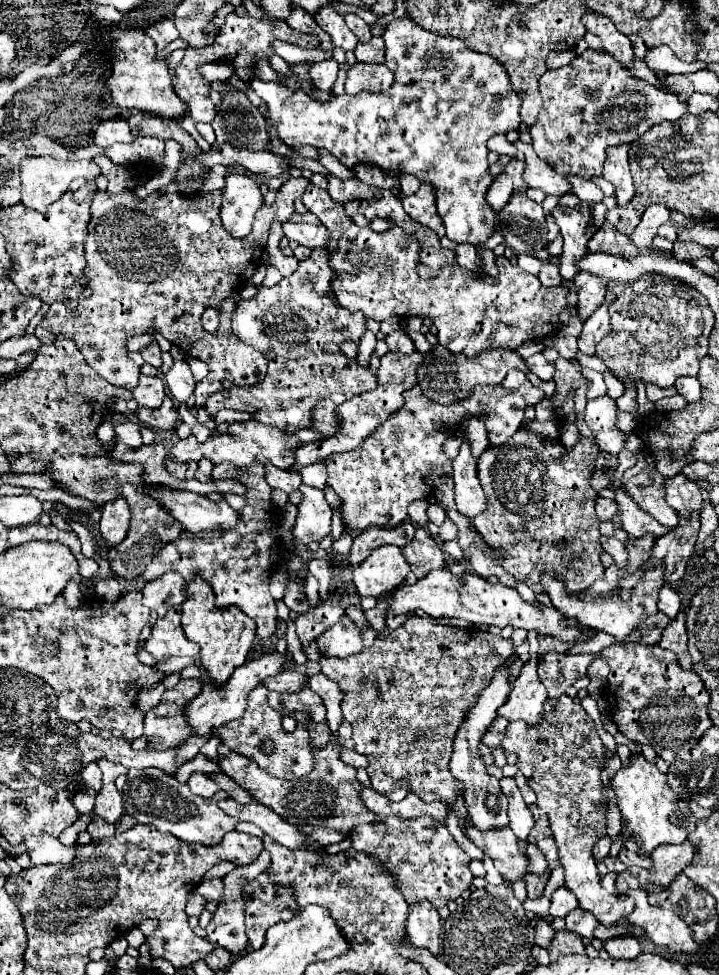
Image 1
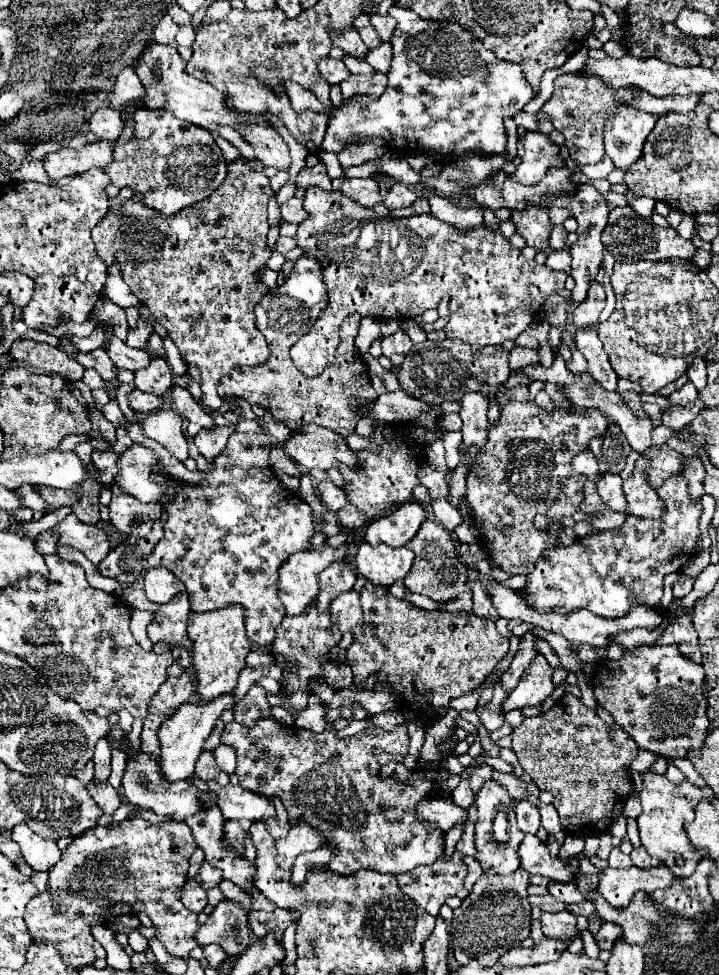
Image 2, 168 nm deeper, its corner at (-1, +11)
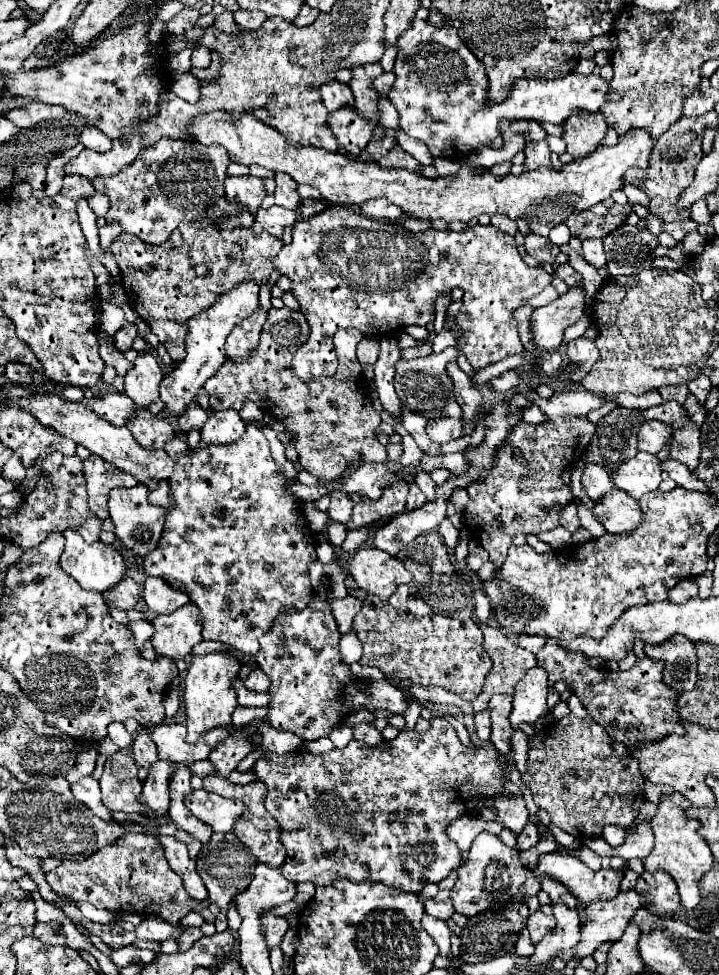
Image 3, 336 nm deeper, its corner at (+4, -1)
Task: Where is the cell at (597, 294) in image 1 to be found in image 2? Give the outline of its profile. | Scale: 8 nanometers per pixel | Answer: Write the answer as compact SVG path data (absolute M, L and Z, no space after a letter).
M592 282L590 290L588 290L588 300L584 300L584 304L576 306L574 314L572 314L572 322L576 328L588 328L588 326L598 326L598 316L604 308L604 286L598 282Z

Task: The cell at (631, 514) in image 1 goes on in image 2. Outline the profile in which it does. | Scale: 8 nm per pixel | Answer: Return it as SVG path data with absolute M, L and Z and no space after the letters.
M598 472L600 480L596 482L596 490L604 504L610 508L624 512L624 492L622 492L622 478L610 472Z

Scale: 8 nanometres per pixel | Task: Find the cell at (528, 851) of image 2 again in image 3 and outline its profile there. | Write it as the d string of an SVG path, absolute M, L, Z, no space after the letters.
M557 852L543 854L537 860L535 876L551 876L571 890L571 894L581 904L591 904L597 900L611 900L619 892L619 882L623 878L623 870L599 870L593 872L575 856L561 856Z

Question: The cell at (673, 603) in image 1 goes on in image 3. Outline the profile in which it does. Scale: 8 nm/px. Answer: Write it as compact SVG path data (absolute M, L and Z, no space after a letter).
M681 580L679 584L675 584L675 588L669 590L669 598L673 604L683 604L683 600L689 600L689 598L695 598L697 596L697 584L695 580Z

